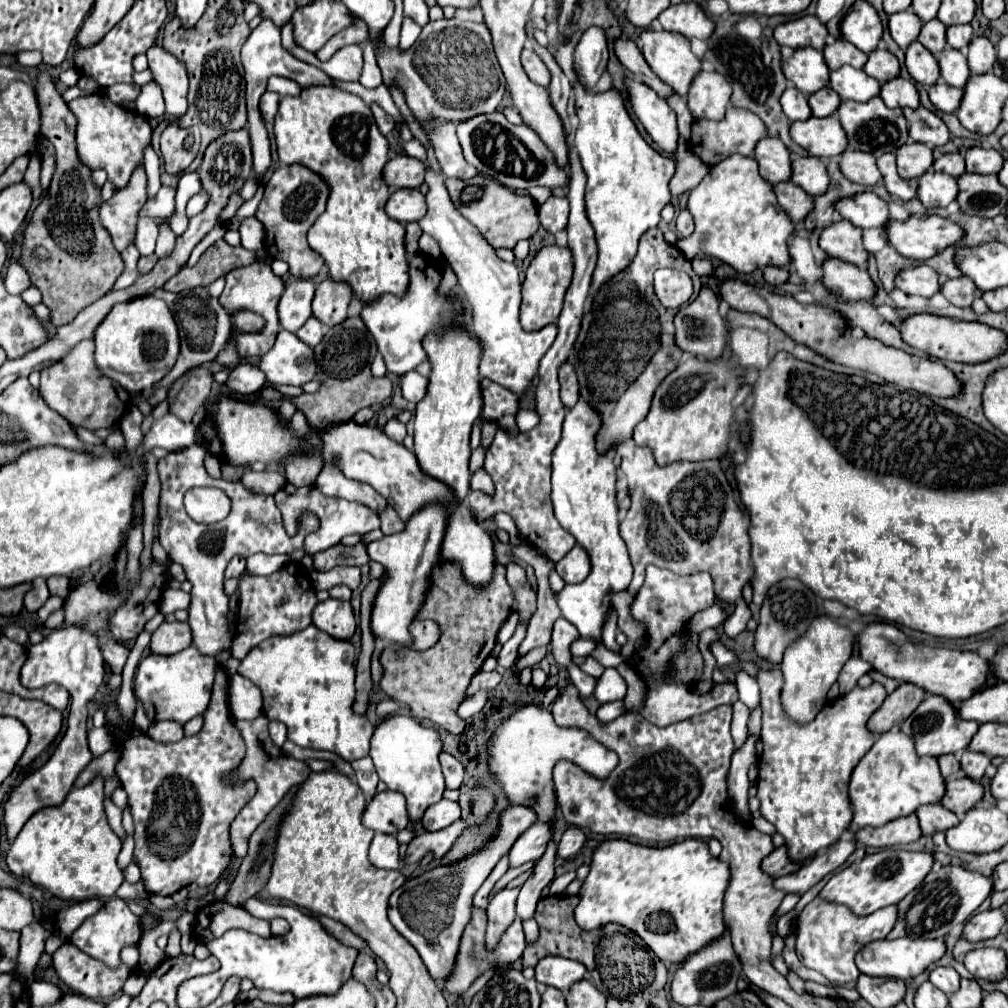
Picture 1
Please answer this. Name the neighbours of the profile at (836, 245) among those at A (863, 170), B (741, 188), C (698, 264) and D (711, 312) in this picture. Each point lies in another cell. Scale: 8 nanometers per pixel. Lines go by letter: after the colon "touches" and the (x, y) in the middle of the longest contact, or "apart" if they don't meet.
A: apart
B: apart
C: apart
D: apart

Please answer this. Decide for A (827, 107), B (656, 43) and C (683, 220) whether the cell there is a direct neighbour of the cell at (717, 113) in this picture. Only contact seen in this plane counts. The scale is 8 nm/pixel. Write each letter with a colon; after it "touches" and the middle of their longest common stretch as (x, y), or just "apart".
A: apart
B: touches (692, 83)
C: apart

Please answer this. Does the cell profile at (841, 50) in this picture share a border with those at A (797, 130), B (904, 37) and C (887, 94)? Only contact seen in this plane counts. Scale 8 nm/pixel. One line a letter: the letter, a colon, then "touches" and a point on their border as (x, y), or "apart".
A: apart
B: apart
C: apart

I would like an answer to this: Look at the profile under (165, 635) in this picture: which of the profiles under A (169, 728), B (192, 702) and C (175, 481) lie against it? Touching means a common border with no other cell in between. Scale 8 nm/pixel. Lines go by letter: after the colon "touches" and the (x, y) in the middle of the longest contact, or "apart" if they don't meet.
A: apart
B: touches (170, 653)
C: touches (191, 632)

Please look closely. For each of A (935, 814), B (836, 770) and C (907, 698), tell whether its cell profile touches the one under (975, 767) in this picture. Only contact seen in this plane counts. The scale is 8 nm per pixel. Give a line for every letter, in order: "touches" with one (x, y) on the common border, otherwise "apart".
A: apart
B: apart
C: apart

